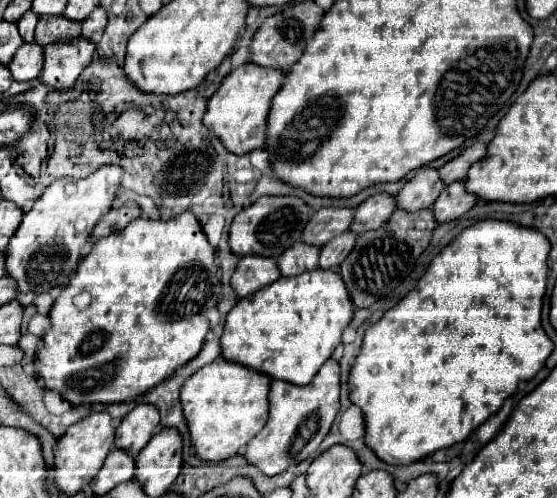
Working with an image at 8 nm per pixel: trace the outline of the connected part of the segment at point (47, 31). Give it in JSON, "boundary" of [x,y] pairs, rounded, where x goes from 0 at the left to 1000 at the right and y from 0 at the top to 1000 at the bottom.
{"boundary":[[[74,32],[63,60],[63,80],[66,88],[84,92],[99,80],[135,76],[142,68],[145,68],[145,44],[131,44],[113,32]]]}

